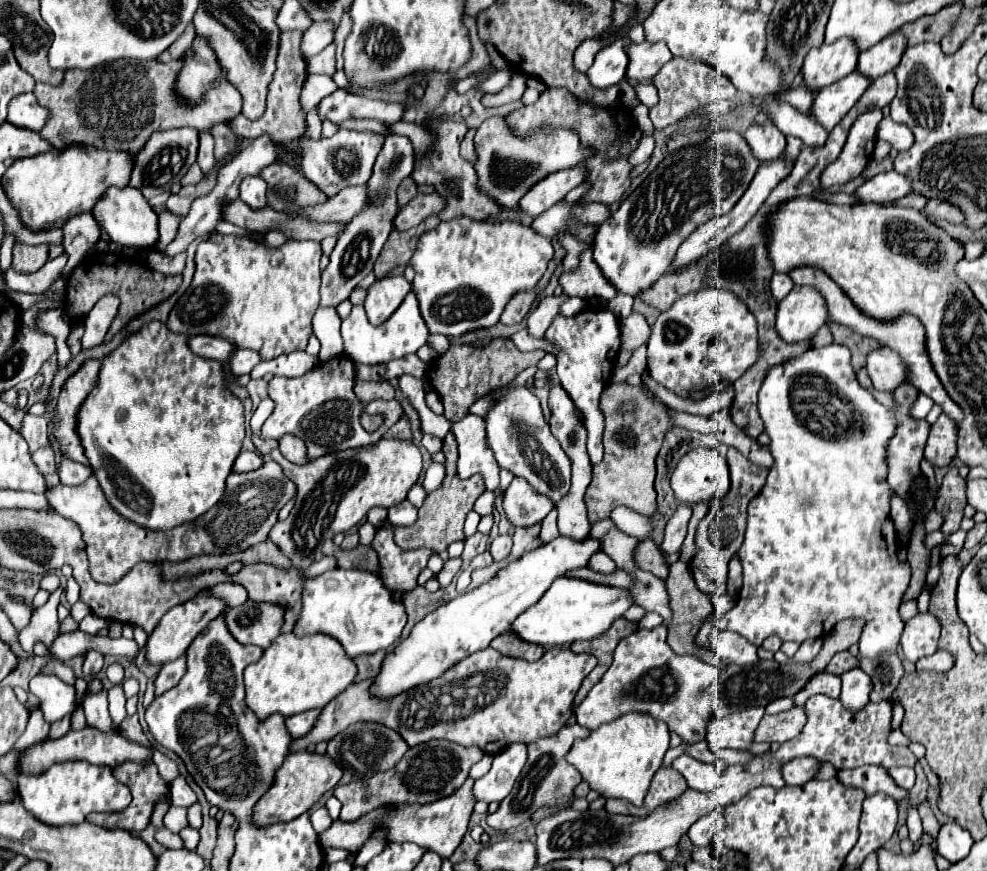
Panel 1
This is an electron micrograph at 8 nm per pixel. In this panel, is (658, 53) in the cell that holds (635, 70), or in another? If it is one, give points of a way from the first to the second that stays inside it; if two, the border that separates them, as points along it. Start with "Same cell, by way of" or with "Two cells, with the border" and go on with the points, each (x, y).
Same cell, by way of (645, 58)

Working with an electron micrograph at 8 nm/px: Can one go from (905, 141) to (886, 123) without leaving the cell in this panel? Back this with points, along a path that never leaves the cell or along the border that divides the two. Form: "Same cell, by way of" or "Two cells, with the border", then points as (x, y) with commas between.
Same cell, by way of (898, 130)

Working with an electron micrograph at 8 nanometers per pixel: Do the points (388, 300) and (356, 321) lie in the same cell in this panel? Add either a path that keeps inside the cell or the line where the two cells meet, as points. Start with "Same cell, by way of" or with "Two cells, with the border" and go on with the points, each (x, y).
Two cells, with the border (364, 304), (369, 322), (373, 326), (380, 326), (387, 320), (390, 320), (393, 312), (399, 308), (405, 296), (412, 289)

